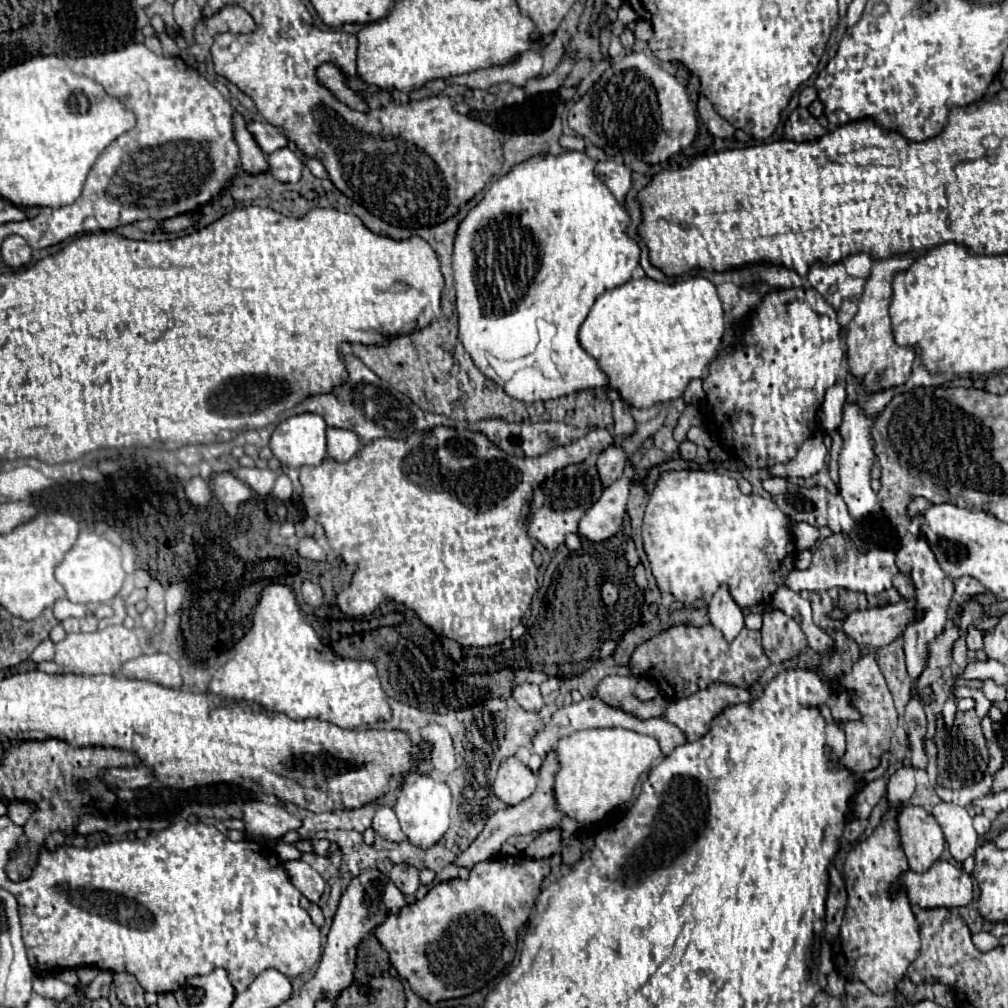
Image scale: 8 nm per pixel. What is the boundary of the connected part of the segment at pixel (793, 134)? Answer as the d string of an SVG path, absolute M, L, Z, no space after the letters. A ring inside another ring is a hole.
M798 108L784 124L784 134L792 142L812 142L828 134L828 130L822 128L820 122L806 108Z

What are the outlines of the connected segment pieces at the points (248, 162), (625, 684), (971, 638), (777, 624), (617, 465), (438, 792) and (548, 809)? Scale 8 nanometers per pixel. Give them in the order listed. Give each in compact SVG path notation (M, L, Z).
M234 112L234 138L236 138L236 144L240 148L242 168L246 172L258 174L258 172L268 170L266 154L260 150L260 146L254 140L254 136L246 128L246 120L244 120L244 116L240 112Z
M606 676L604 680L600 680L598 688L596 688L596 696L612 706L612 708L620 708L640 720L648 720L654 716L660 716L664 712L664 706L668 706L668 700L664 696L656 696L654 700L642 702L634 696L634 686L636 686L634 676Z
M970 626L970 632L966 634L966 644L968 644L968 648L970 648L972 652L976 652L976 650L980 650L980 648L984 646L980 632L978 632L974 626Z
M764 614L762 646L772 664L782 664L784 660L804 652L808 644L794 618L786 614Z
M616 440L614 444L610 444L600 456L598 456L598 470L600 470L600 478L604 478L604 486L612 484L616 478L620 478L624 466L626 466L626 452L622 448L622 444Z
M410 774L402 782L394 810L408 842L420 850L430 850L434 844L440 842L450 826L450 788L428 774Z
M550 752L540 768L540 774L538 774L538 786L536 786L536 792L532 794L532 798L516 804L516 806L510 806L508 810L502 810L502 812L496 812L494 816L488 818L482 834L456 858L456 866L464 866L468 870L472 870L478 862L482 860L494 860L502 854L502 844L510 838L510 836L516 836L516 834L530 834L530 832L540 832L544 828L558 828L560 826L560 820L562 820L562 812L556 804L556 794L554 794L554 778L556 778L556 772L560 770L560 760L556 756L556 752Z

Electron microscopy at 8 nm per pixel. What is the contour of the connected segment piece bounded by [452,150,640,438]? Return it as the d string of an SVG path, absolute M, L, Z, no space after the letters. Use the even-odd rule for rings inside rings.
M566 150L558 156L534 154L532 158L514 164L508 174L490 186L490 190L484 194L484 200L468 212L456 232L452 256L456 306L460 316L460 340L466 352L490 380L496 380L504 388L508 396L524 402L536 402L562 398L588 388L600 388L612 402L616 436L626 438L636 426L630 406L620 398L618 390L610 386L604 370L580 346L578 340L578 330L586 320L594 300L606 290L626 284L640 264L640 246L626 232L630 226L630 214L596 176L596 164L598 162L594 158L574 150ZM540 320L554 326L554 356L550 352L550 358L558 368L558 376L552 380L542 380L538 368L530 368L530 376L524 380L504 380L500 374L502 370L496 370L496 364L490 360L494 358L494 362L512 362L528 358L528 354L532 354L540 344Z

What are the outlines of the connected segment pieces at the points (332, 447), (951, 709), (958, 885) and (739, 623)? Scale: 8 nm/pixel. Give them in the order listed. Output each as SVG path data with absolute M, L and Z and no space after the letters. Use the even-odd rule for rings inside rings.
M328 428L326 438L328 438L328 456L334 458L336 462L346 462L356 454L360 446L360 438L352 430Z
M950 696L950 700L944 704L942 714L944 714L946 728L948 728L948 730L952 730L952 728L954 728L954 718L956 718L956 704L954 704L954 698L952 698L952 696Z
M938 860L922 874L908 870L902 880L908 898L920 908L958 908L972 902L972 878L962 868Z
M722 584L714 592L712 600L708 602L708 614L710 614L712 626L716 626L718 630L722 630L724 636L728 638L728 642L732 642L738 636L738 632L744 628L742 608L730 596L726 584Z

